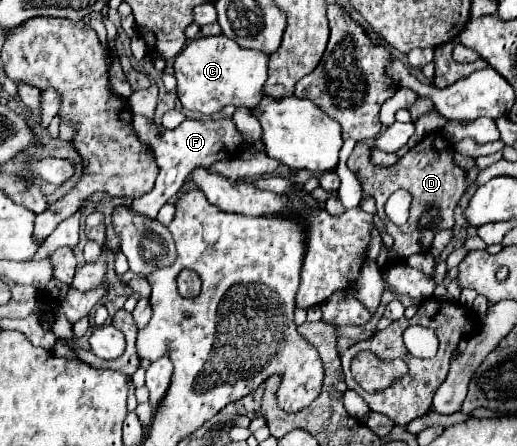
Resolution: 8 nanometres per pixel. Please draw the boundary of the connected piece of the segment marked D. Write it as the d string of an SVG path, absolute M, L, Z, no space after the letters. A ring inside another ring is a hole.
M431 132L391 168L375 166L371 162L369 152L371 148L367 142L357 142L355 150L347 158L347 168L357 176L359 182L363 182L365 194L373 196L375 202L385 202L397 188L405 188L413 198L411 216L407 224L395 226L391 220L381 218L385 222L387 232L395 238L393 246L399 252L399 260L407 260L415 252L429 250L431 240L437 234L437 224L439 224L439 232L453 228L453 210L467 188L467 172L453 162L453 154L455 154L453 144L441 132Z

